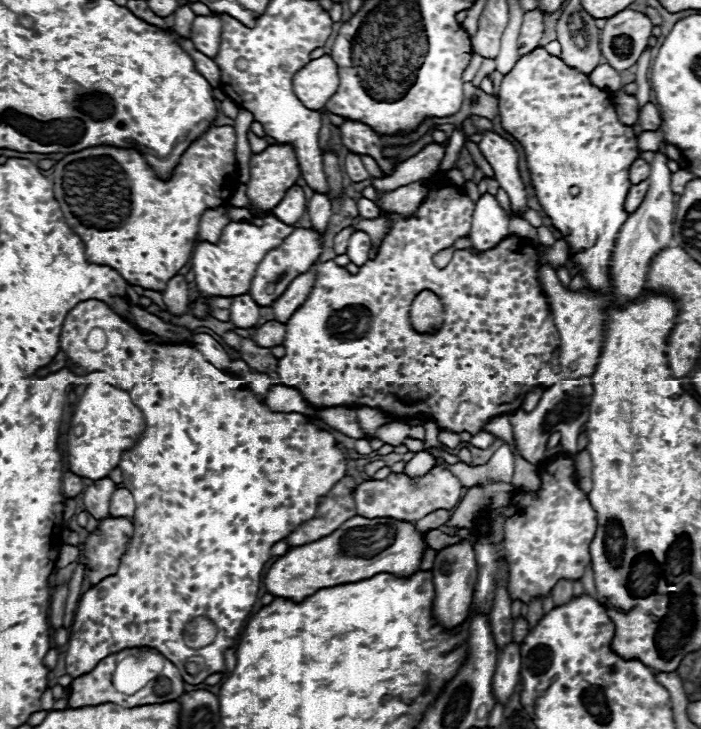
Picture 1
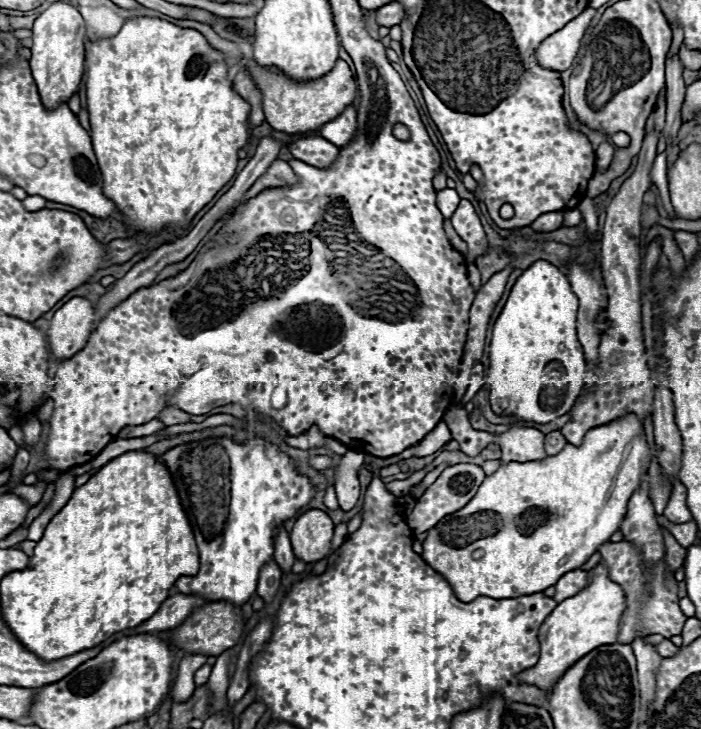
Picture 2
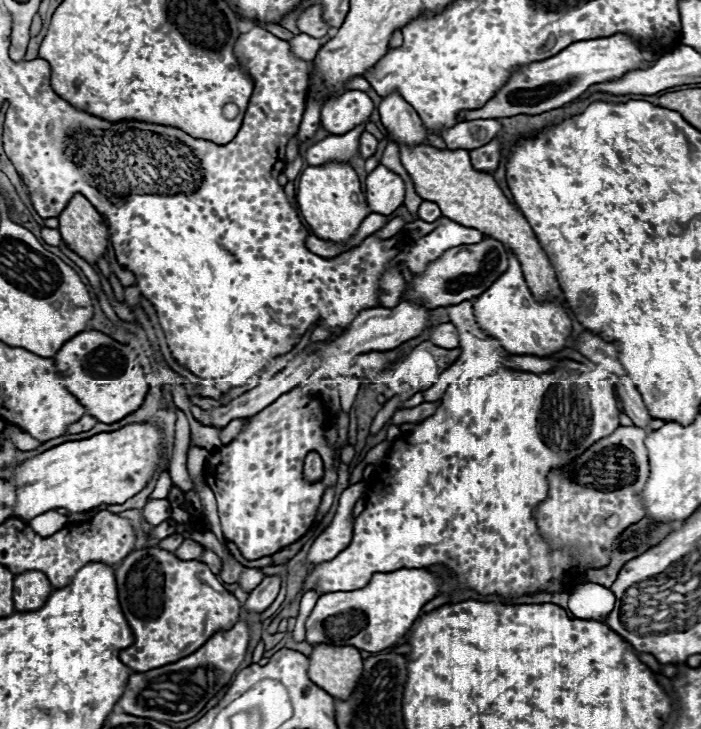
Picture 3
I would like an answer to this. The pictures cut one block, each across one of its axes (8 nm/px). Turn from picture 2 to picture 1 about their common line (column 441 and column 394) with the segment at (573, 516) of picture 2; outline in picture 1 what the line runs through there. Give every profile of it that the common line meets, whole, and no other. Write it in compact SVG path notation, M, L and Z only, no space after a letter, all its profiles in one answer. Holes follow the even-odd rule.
M354 516L332 534L316 542L296 546L294 550L288 550L284 556L280 556L266 572L264 586L274 598L302 602L322 588L366 580L380 572L410 576L420 568L420 556L424 548L424 534L414 532L412 522L396 522L390 518L370 520L364 516Z

